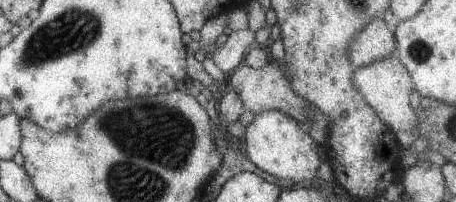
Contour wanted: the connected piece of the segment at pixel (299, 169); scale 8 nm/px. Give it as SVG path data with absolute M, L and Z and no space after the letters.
M278 110L260 112L246 128L243 151L254 165L280 179L290 179L294 185L309 184L325 157L323 148L288 114Z

